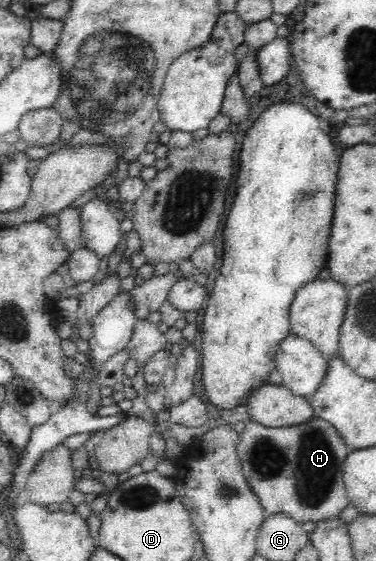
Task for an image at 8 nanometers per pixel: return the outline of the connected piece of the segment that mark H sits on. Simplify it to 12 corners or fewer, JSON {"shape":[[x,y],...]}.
{"shape":[[319,417],[236,442],[266,515],[334,520],[349,451]]}

